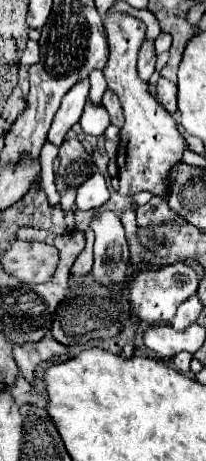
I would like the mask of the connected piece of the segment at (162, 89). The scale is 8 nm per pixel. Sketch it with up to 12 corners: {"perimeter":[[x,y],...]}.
{"perimeter":[[158,79],[156,99],[168,113],[176,111],[176,83]]}

